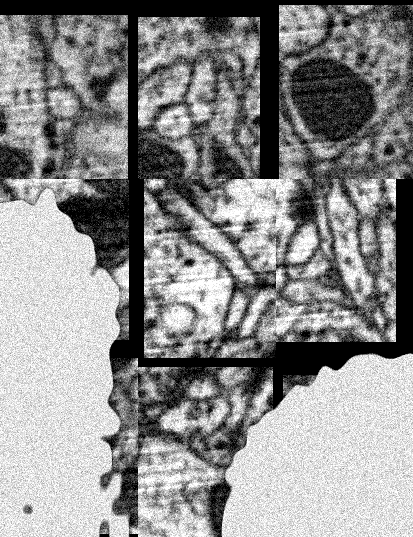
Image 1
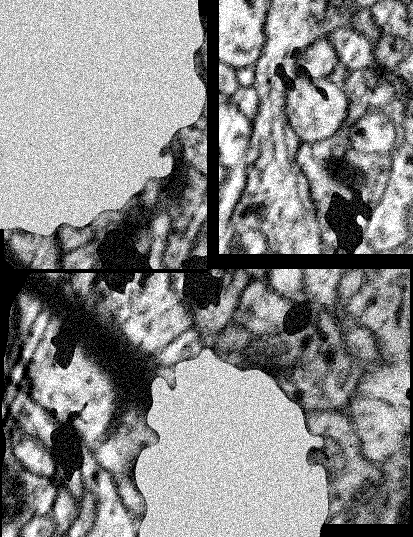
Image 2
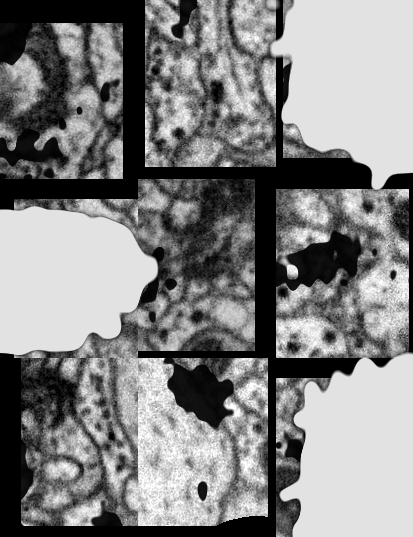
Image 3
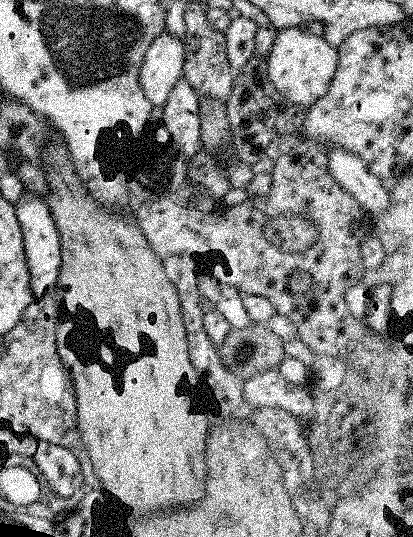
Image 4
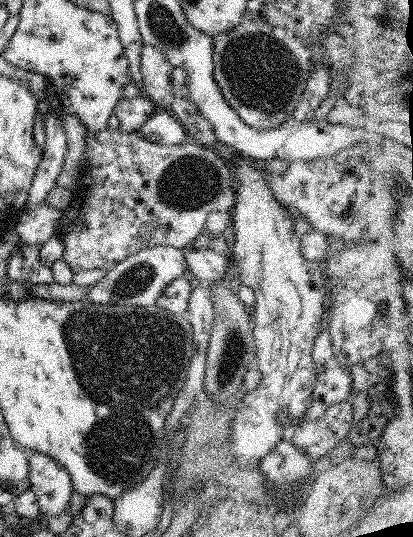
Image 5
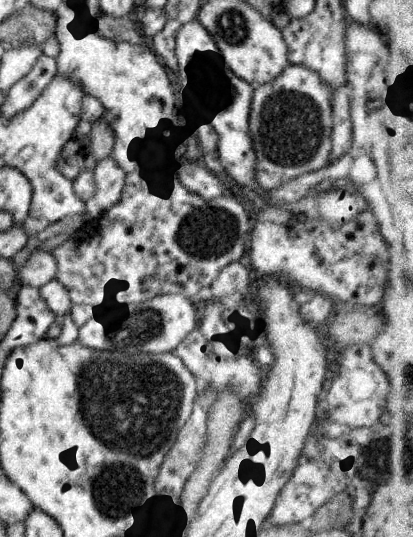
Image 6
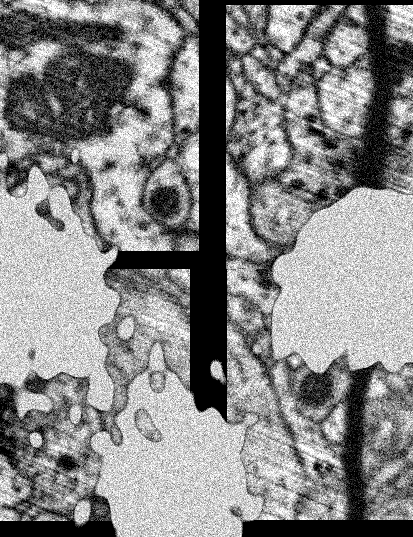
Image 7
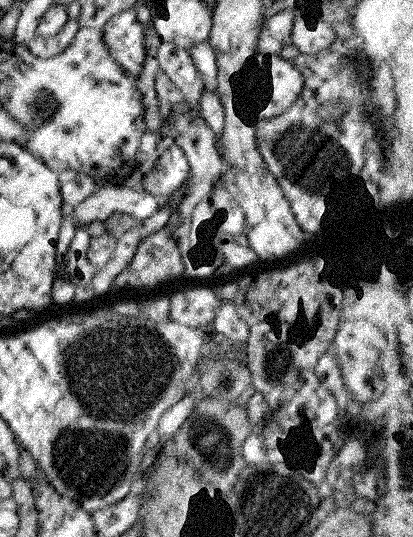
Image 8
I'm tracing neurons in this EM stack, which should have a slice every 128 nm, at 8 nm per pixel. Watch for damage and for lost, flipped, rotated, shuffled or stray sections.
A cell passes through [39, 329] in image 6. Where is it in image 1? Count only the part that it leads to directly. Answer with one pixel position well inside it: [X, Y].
[202, 418]

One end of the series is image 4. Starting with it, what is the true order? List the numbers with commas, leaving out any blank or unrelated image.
4, 7, 3, 2, 8, 1, 5, 6

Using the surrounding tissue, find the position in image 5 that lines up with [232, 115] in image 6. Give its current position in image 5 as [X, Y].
[198, 63]

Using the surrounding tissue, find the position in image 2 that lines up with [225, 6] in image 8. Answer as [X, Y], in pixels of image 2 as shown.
[274, 23]

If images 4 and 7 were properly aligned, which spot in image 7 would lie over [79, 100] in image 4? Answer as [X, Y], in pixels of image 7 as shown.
[93, 137]

